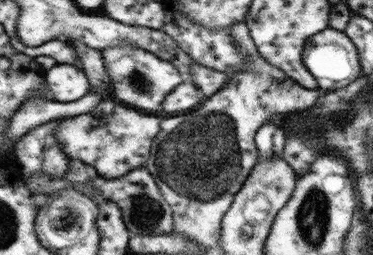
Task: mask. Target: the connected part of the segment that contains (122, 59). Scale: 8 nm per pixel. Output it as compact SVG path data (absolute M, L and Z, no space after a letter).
M116 45L116 47L106 47L101 51L104 67L111 76L110 97L134 109L162 111L167 96L172 94L172 91L175 91L176 87L179 87L185 80L175 64L160 59L159 56L150 51L144 51L140 47Z

